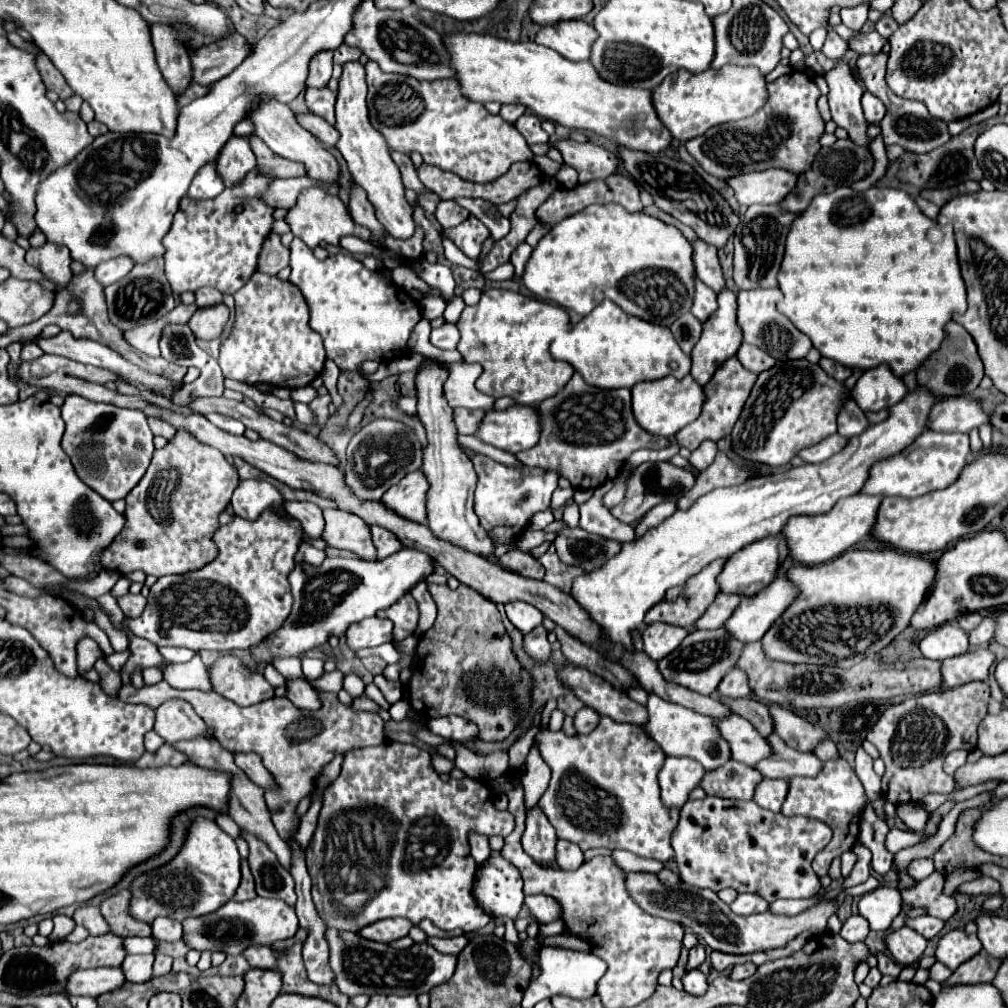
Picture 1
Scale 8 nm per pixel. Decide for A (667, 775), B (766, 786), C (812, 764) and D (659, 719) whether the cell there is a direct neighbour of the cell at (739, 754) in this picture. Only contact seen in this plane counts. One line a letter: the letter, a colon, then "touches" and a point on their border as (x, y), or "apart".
A: apart
B: apart
C: touches (768, 756)
D: touches (723, 739)

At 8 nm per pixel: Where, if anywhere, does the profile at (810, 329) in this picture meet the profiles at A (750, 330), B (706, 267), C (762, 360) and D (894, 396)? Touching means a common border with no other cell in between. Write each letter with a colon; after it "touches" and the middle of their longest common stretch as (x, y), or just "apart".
A: touches (789, 319)
B: apart
C: apart
D: touches (887, 366)

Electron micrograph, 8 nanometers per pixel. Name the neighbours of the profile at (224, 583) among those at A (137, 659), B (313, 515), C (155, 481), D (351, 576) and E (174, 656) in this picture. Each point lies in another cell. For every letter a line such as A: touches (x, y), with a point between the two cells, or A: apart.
A: touches (144, 639)
B: touches (296, 521)
C: touches (202, 566)
D: touches (288, 614)
E: touches (175, 646)

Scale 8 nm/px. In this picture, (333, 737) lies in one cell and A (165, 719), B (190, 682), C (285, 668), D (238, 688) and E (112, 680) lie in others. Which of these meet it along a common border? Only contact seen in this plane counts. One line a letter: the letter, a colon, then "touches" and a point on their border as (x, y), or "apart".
A: touches (191, 708)
B: touches (186, 688)
C: apart
D: touches (239, 704)
E: touches (117, 689)

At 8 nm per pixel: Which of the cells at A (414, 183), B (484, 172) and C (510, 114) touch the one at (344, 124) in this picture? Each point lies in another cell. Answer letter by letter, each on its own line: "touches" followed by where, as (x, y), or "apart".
A: touches (398, 169)
B: touches (368, 112)
C: apart

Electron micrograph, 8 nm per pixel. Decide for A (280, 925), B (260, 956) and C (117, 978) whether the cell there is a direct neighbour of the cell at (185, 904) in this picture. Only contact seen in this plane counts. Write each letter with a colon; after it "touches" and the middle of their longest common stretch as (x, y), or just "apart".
A: touches (207, 913)
B: apart
C: apart

